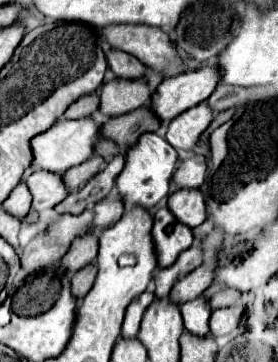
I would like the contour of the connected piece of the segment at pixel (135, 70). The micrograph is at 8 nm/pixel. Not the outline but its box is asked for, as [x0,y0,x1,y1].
[107,49,145,79]

